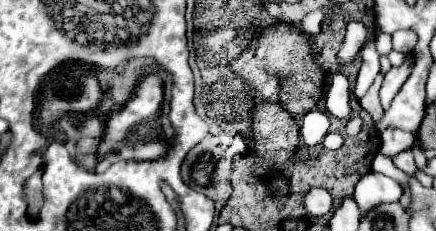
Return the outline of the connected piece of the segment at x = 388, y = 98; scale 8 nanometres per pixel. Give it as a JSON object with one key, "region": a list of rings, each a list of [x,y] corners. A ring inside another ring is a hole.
{"region":[[[408,57],[400,67],[392,67],[386,75],[384,75],[384,83],[382,83],[382,89],[380,89],[380,101],[382,101],[382,107],[384,111],[390,107],[394,95],[400,91],[400,87],[404,85],[404,81],[408,79],[410,71],[412,71],[412,57]]]}

